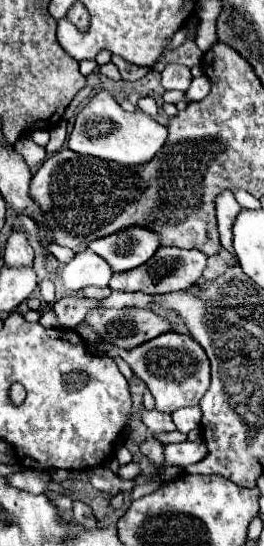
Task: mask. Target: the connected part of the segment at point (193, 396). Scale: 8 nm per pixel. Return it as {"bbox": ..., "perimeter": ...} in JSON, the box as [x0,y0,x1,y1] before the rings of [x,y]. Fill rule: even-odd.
{"bbox":[94,331,211,413],"perimeter":[[[171,331],[171,333],[155,337],[153,341],[147,341],[145,345],[139,345],[129,351],[121,351],[121,349],[118,351],[106,341],[94,347],[102,355],[109,355],[111,349],[112,354],[123,357],[129,363],[135,377],[139,377],[147,385],[147,389],[153,393],[157,411],[173,413],[179,407],[197,405],[199,399],[209,389],[209,379],[211,379],[209,377],[209,359],[207,359],[205,351],[201,349],[201,345],[197,345],[197,341],[187,335]]]}

